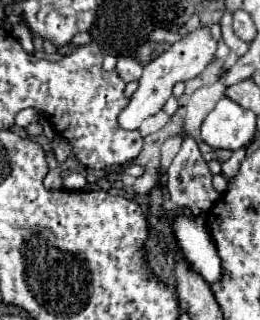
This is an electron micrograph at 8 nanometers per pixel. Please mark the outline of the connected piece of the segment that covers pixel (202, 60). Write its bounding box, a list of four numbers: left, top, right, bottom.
[119,25,217,131]

